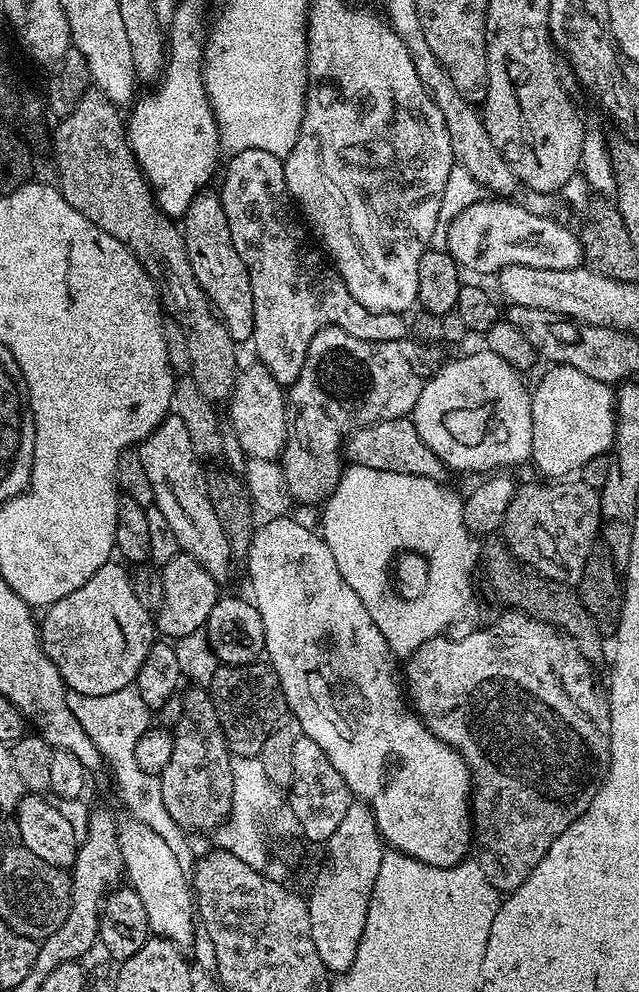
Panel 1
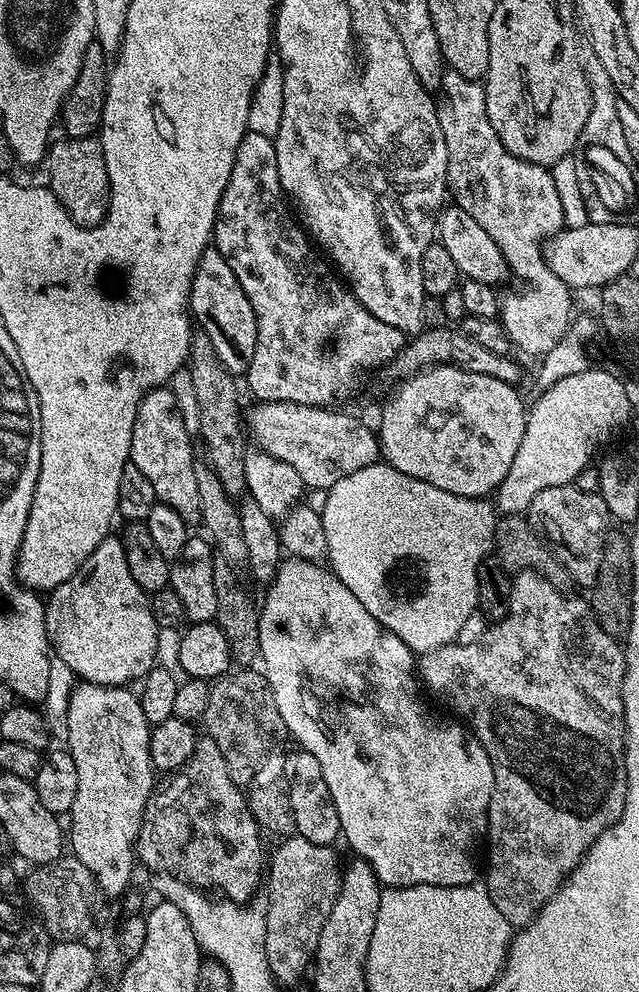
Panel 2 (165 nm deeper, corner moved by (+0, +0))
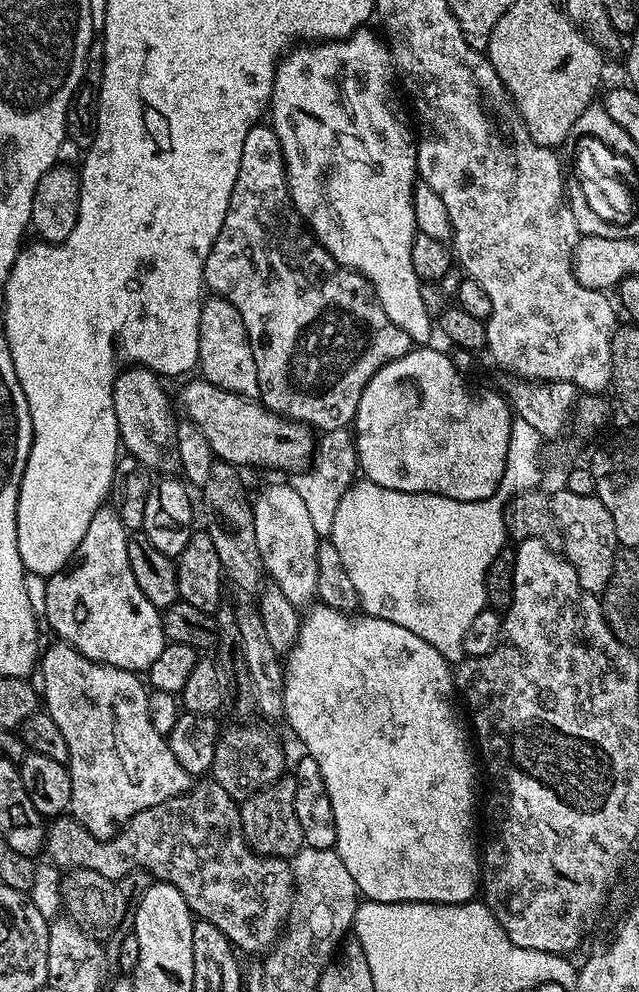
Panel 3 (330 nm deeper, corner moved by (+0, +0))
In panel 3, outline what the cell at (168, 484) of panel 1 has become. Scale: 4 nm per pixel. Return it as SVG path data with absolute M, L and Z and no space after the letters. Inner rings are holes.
M128 366L117 376L112 391L123 451L156 474L172 474L180 467L178 420L172 413L164 384L165 381L149 368Z

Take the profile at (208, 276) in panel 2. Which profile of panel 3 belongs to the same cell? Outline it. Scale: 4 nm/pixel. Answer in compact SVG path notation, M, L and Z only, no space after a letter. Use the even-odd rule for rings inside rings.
M209 295L200 304L198 358L198 372L203 379L209 380L214 386L230 394L249 398L259 397L258 366L254 366L254 350L250 350L250 338L246 334L242 314L238 314L234 305L222 296Z

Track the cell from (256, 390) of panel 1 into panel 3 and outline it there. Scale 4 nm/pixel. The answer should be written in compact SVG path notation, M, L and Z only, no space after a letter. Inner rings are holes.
M288 482L270 485L257 500L255 497L252 517L254 538L258 538L258 554L262 554L267 579L276 584L298 610L311 605L317 599L319 546L322 540L316 535L310 514L298 492Z

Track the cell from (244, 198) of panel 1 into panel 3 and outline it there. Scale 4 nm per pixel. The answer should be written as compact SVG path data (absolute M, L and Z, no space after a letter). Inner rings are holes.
M264 122L255 124L250 130L250 134L246 134L246 142L242 142L242 162L238 166L238 178L234 178L234 194L230 194L230 206L226 210L222 230L218 230L218 238L206 258L204 282L215 295L230 301L238 310L238 314L242 314L242 322L246 326L246 334L250 338L250 350L254 350L254 366L258 366L259 403L269 408L271 412L284 416L287 420L296 420L298 423L306 424L309 428L319 430L321 433L329 432L335 428L348 428L356 419L362 390L366 390L370 378L374 378L374 374L378 374L378 370L382 370L382 366L402 358L414 347L406 330L400 330L398 326L394 326L394 322L390 322L390 318L386 318L386 310L382 310L382 302L378 302L368 279L362 274L358 274L354 269L339 264L322 247L316 235L312 233L312 229L305 224L299 210L294 206L292 195L288 189L288 171L284 165L282 142L278 142L276 131Z

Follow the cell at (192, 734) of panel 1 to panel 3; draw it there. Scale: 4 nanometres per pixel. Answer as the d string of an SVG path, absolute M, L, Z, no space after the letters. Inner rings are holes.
M204 778L199 782L193 783L188 791L183 792L180 796L170 798L166 802L158 802L158 806L150 806L146 810L142 810L138 814L134 814L134 818L130 818L127 824L120 829L116 835L108 840L99 840L97 836L92 836L90 830L86 830L86 826L82 826L71 815L65 814L59 818L53 819L47 825L46 835L44 838L43 851L48 852L47 859L55 864L61 870L71 870L73 868L85 868L86 870L94 870L98 874L102 874L102 878L110 878L117 882L123 881L123 876L128 872L128 864L133 864L136 868L149 868L153 872L157 881L172 884L182 894L182 898L186 898L186 902L190 906L190 910L201 920L213 923L229 939L229 942L236 950L244 952L261 952L267 953L269 949L281 937L282 931L285 929L286 917L286 896L284 900L284 878L291 877L292 865L287 859L279 856L261 856L252 851L248 844L248 839L244 836L242 830L242 822L240 821L240 804L231 796L226 794L226 790L222 790L222 786L218 786L211 779Z

